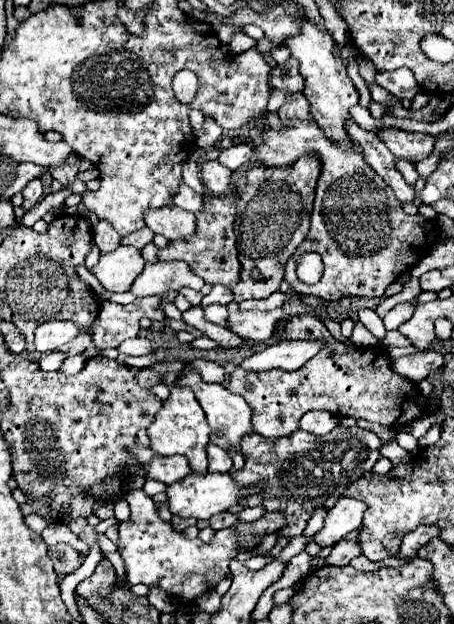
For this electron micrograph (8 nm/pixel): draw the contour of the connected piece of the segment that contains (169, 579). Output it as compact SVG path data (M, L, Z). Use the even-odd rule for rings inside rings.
M128 489L124 499L130 505L130 521L120 523L120 557L126 567L126 581L130 585L146 583L148 587L162 587L170 595L182 601L184 607L190 607L200 595L208 591L216 591L222 579L230 575L230 561L236 559L244 549L240 547L242 537L264 537L266 533L276 533L286 525L284 513L266 513L262 519L254 523L240 521L234 527L216 531L212 543L204 543L200 539L186 539L182 533L174 531L170 523L162 521L156 513L154 501L140 489Z

